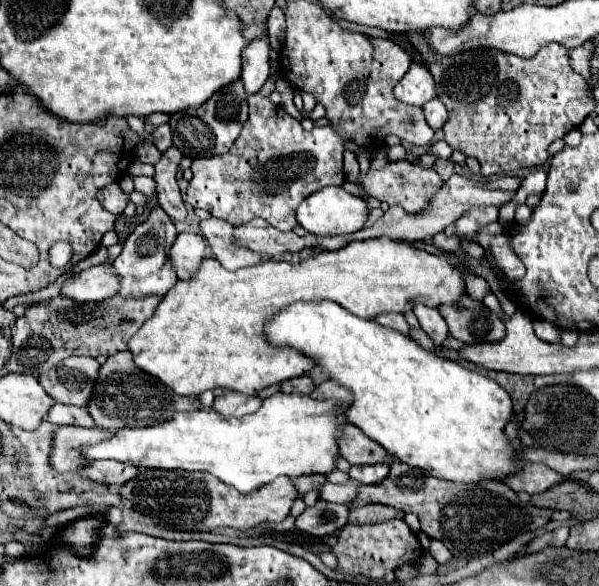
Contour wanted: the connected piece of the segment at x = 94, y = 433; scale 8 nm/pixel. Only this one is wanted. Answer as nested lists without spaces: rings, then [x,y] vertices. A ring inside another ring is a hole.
[[[59,427],[53,435],[49,463],[51,469],[57,473],[69,473],[77,471],[81,465],[87,463],[87,459],[81,457],[79,447],[99,443],[103,439],[111,437],[111,431],[99,429],[99,427]]]

